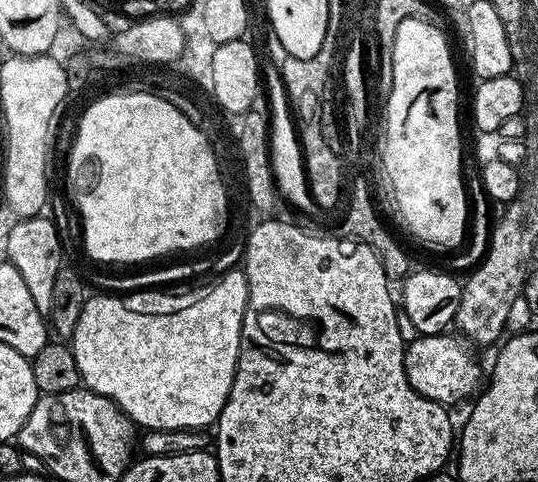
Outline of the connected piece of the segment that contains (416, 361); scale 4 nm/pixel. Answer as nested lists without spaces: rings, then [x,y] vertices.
[[[445,333],[414,336],[414,341],[410,340],[405,346],[405,374],[416,393],[428,401],[438,401],[440,405],[453,407],[456,401],[469,396],[472,398],[478,392],[483,373],[481,377],[476,359],[469,354],[470,346],[456,336],[449,336]]]

